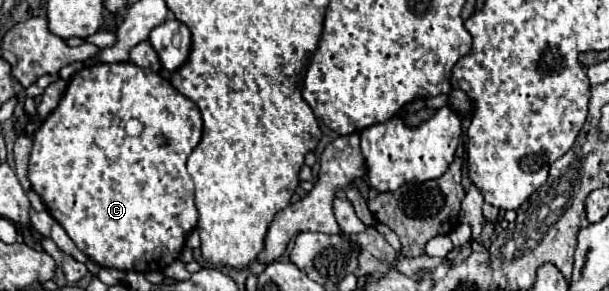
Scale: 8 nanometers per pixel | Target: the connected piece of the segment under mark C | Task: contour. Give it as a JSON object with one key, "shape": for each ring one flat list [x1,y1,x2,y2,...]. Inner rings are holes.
{"shape":[[131,61,87,65,87,67,83,67,81,71,77,71,71,77,71,81,69,81,69,85,67,85,67,89,65,89,59,105,41,123,41,127,35,131,35,135,33,135,33,149,31,149,29,163,27,163,27,175,29,175,29,181,31,181,33,191,45,201,45,207,47,207,49,215,57,223,63,225,63,229,73,239,73,243,89,259,93,259,101,267,115,267,115,269,123,269,123,271,139,271,139,273,145,273,145,271,163,271,167,265,171,265,179,257,179,251,185,245,187,233,191,229,195,229,197,219,199,219,197,207,193,203,193,181,191,181,191,175,187,173,185,161,187,161,189,153,201,141,201,131,203,131,203,119,201,119,199,107,191,99,187,99,185,95,181,95,179,91,175,91,175,87,171,87,169,81,165,81,161,75,153,73,151,69,139,67,139,65,131,63],[131,117,139,119,145,125,145,129,143,129,143,133,139,137,129,137,123,131,125,123]]}

